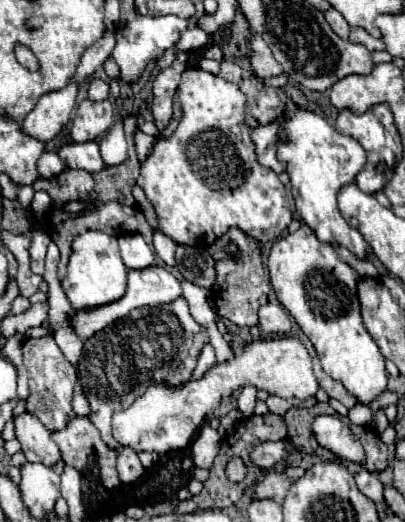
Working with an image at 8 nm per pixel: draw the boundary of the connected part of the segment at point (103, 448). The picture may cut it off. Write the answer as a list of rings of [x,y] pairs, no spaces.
[[[71,417],[67,427],[61,431],[53,431],[51,437],[57,443],[67,465],[81,471],[87,465],[87,459],[95,457],[97,465],[103,469],[103,481],[111,481],[111,489],[121,485],[115,473],[117,451],[101,439],[99,429],[91,423],[89,417]]]

